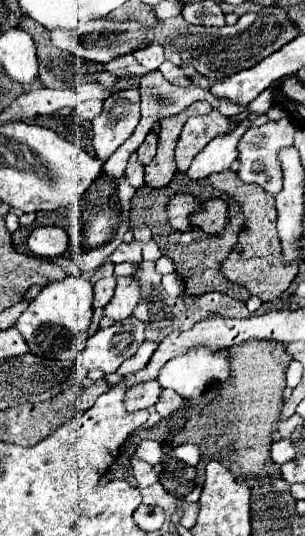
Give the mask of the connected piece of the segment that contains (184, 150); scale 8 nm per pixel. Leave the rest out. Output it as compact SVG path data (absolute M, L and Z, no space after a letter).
M212 111L202 117L188 119L176 147L176 165L178 171L186 173L192 159L218 135L224 135L236 127L232 117L224 117L218 111Z

